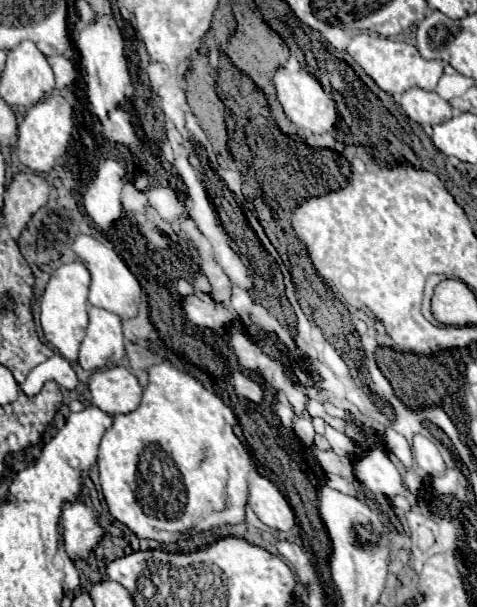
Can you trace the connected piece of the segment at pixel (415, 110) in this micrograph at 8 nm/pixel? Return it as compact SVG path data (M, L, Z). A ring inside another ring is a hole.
M410 87L404 91L400 97L400 107L420 125L438 125L440 121L448 121L448 117L452 117L452 107L446 99L420 87Z

